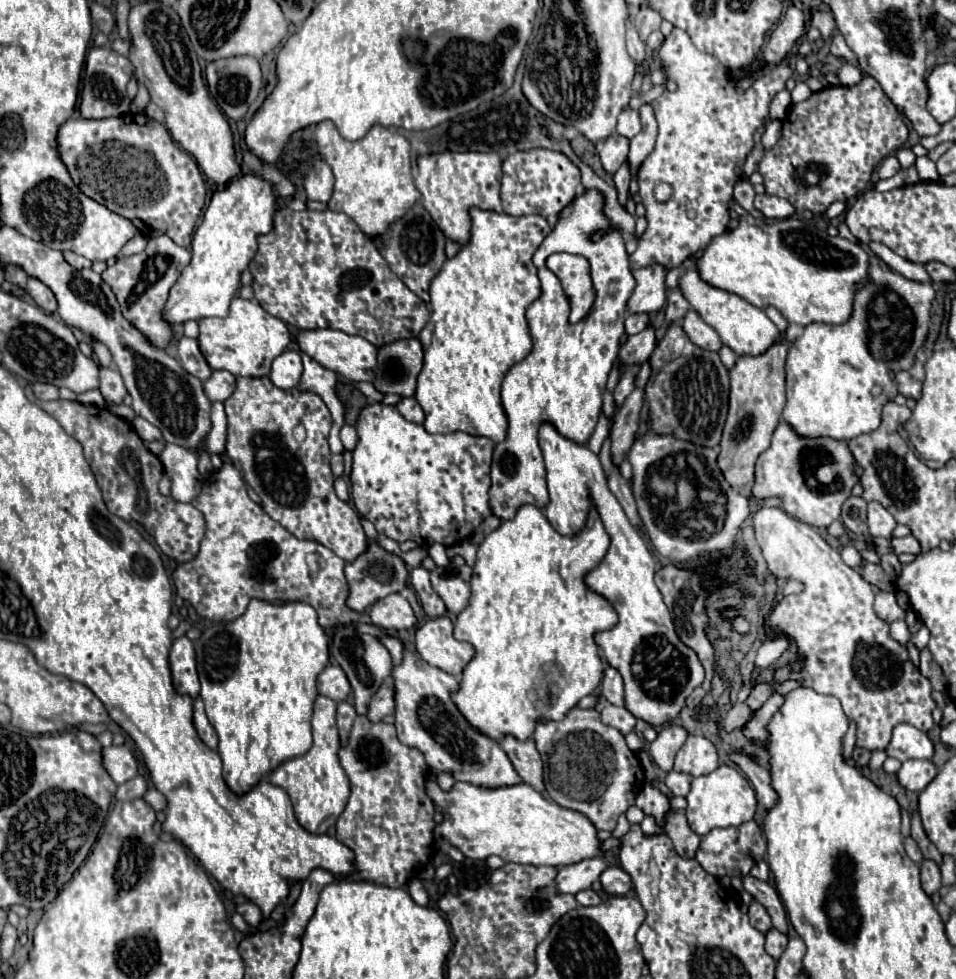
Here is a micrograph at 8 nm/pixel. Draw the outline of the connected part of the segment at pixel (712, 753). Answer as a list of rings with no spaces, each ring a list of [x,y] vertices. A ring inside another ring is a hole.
[[[690,735],[676,755],[674,769],[692,777],[708,775],[718,767],[718,753],[710,739]]]

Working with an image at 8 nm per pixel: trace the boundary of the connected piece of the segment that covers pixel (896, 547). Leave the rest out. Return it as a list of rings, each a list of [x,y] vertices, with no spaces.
[[[912,535],[902,537],[902,539],[894,537],[894,539],[890,541],[890,547],[892,547],[892,551],[894,551],[896,555],[900,555],[900,553],[918,553],[918,551],[920,551],[920,545],[918,545],[918,541],[916,541]]]

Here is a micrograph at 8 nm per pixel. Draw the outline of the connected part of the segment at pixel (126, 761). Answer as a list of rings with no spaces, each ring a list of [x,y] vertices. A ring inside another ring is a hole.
[[[126,745],[104,747],[102,749],[102,765],[108,771],[108,775],[114,779],[116,785],[126,783],[128,779],[136,777],[136,773],[138,773],[136,759]]]

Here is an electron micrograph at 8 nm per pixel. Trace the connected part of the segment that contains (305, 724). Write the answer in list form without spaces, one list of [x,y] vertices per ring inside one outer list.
[[[252,599],[238,619],[208,627],[196,641],[198,675],[202,683],[202,699],[208,721],[218,733],[218,753],[224,763],[226,785],[234,793],[246,793],[272,769],[286,759],[304,755],[312,747],[312,709],[316,691],[316,677],[330,659],[328,635],[320,627],[316,609],[304,601],[290,601],[276,605],[264,599]]]

